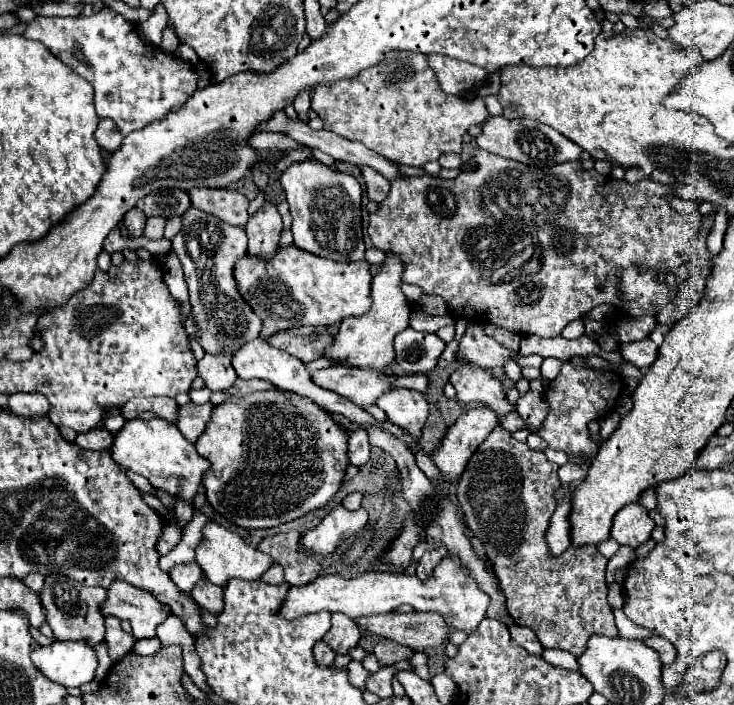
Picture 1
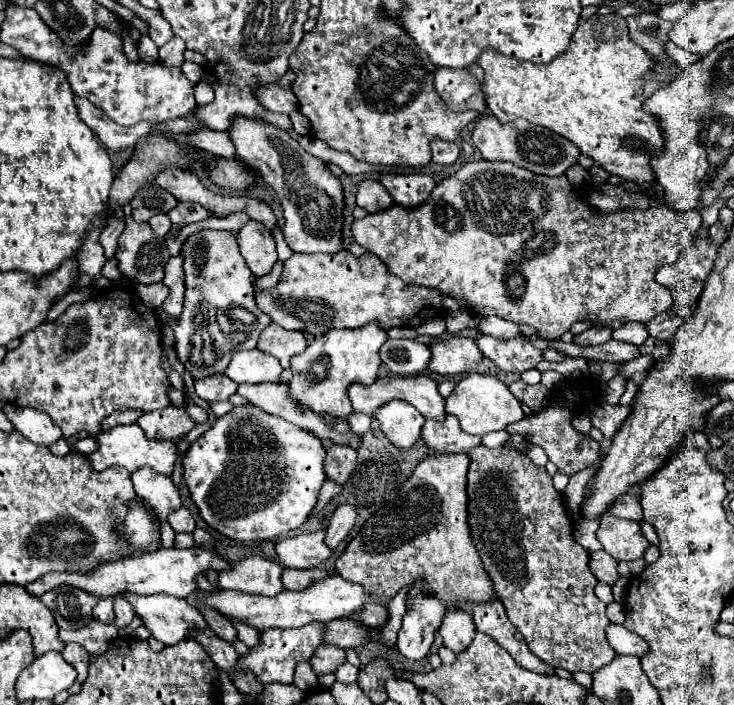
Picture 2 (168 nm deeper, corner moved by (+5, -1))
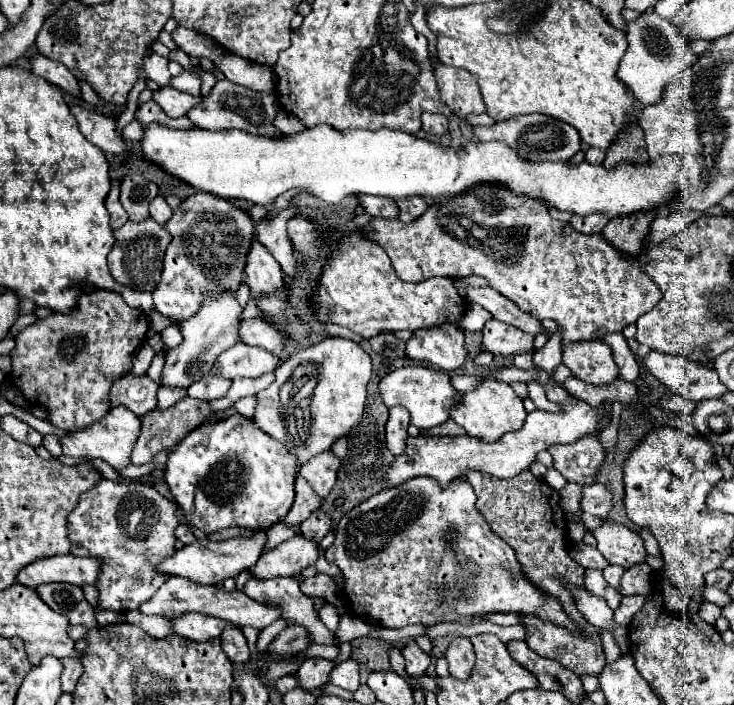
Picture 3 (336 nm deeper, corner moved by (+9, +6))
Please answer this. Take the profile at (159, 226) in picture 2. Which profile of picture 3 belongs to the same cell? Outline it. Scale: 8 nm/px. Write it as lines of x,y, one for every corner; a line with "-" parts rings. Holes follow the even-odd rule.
157,195
157,197
151,201
149,213
151,213
151,219
155,219
159,225
163,225
165,221
169,221
169,217
173,215
173,211
171,211
171,207
165,203
165,197
163,197
163,195

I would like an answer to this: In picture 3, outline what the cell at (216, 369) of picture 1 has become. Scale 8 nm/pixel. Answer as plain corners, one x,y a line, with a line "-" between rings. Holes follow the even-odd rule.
205,375
201,377
197,383
193,383
187,393
189,397
193,399
203,399
203,401
209,401
209,399
219,399
219,397
225,397
227,391
231,387
231,381
229,379
223,379
223,377
215,377
215,375

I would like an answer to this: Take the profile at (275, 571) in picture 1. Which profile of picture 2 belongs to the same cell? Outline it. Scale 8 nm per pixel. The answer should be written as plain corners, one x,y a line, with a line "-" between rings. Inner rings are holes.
313,568
313,570
283,570
283,580
285,580
285,588
287,590
305,590
309,588
313,582
327,578
327,572
321,568

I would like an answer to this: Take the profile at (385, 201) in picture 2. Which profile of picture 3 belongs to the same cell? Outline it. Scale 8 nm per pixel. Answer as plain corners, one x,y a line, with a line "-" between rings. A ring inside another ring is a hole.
361,193
357,195
359,205
365,209
365,213
369,213
371,217
397,217
399,215
399,207
395,205
395,201
389,201
387,197
361,197

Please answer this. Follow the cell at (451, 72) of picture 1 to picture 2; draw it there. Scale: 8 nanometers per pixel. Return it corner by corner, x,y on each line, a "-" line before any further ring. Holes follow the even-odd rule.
437,68
435,72
435,90
447,108
455,112
475,110
479,114
487,112
485,96
481,90
481,82
473,74
457,74
467,70
455,68

